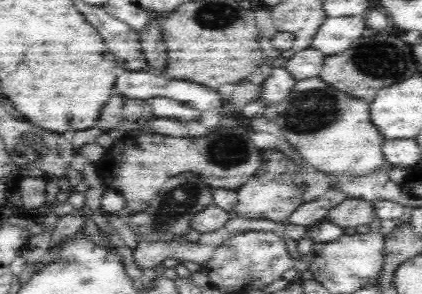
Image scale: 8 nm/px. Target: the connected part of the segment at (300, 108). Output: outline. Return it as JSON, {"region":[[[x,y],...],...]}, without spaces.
{"region":[[[320,77],[302,79],[294,84],[294,89],[278,105],[276,123],[286,141],[298,151],[300,159],[327,175],[366,177],[366,175],[380,170],[380,165],[384,163],[382,145],[385,139],[370,121],[370,103],[354,99],[354,97],[322,83]]]}

